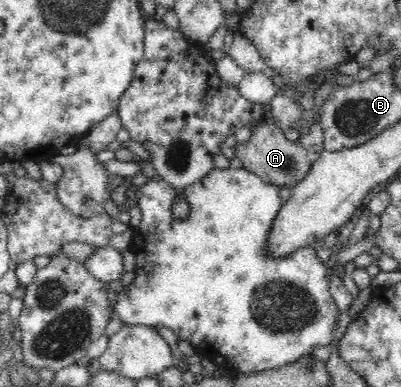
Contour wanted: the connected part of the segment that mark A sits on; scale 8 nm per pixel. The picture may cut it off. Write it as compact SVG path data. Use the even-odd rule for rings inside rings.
M270 119L259 124L248 141L244 143L236 141L232 151L246 169L279 188L286 184L294 187L308 173L313 162L308 156L308 151L295 139L286 136L286 133L277 126L276 121Z

